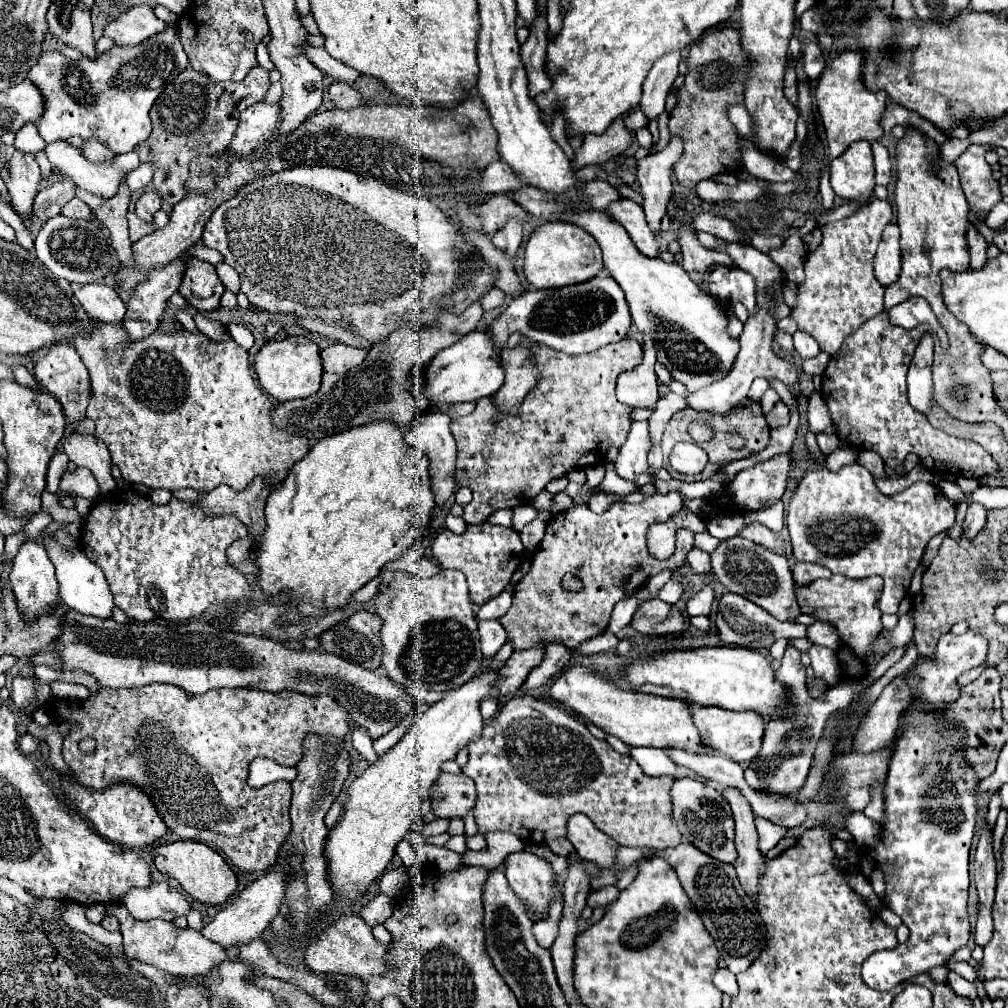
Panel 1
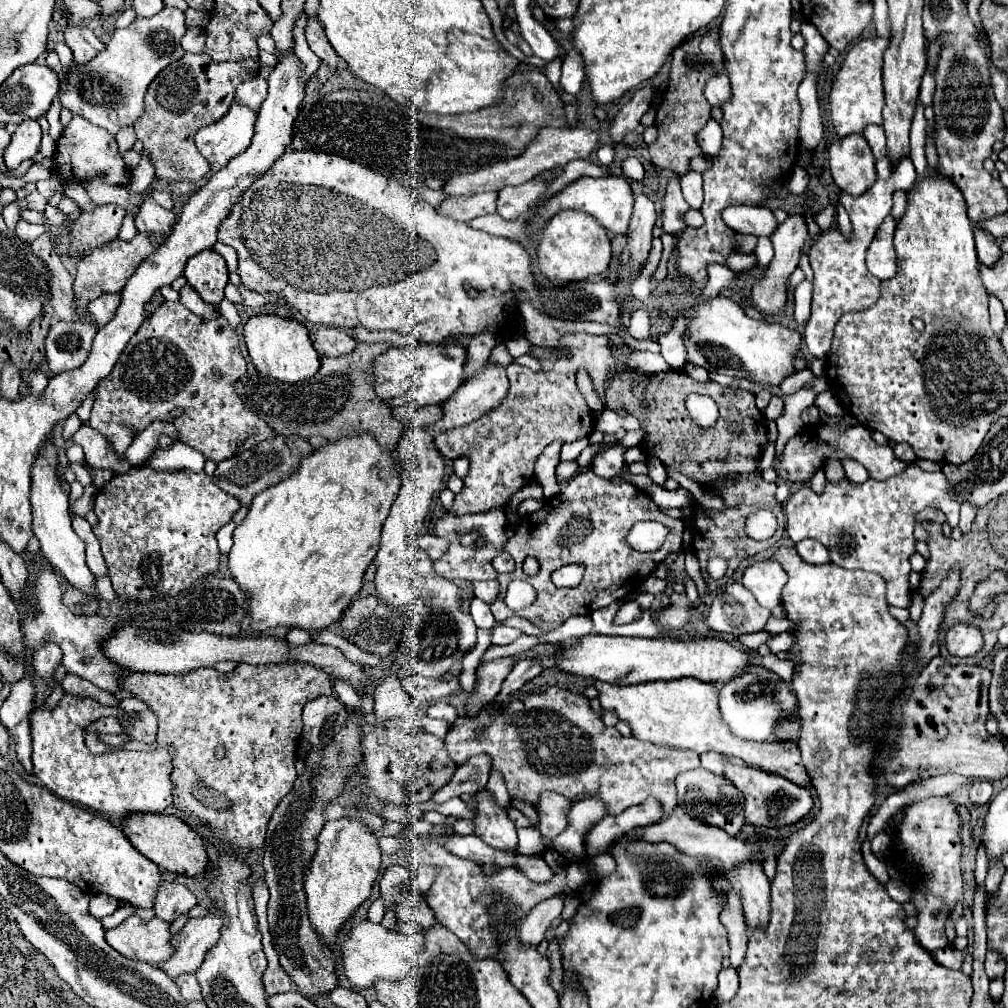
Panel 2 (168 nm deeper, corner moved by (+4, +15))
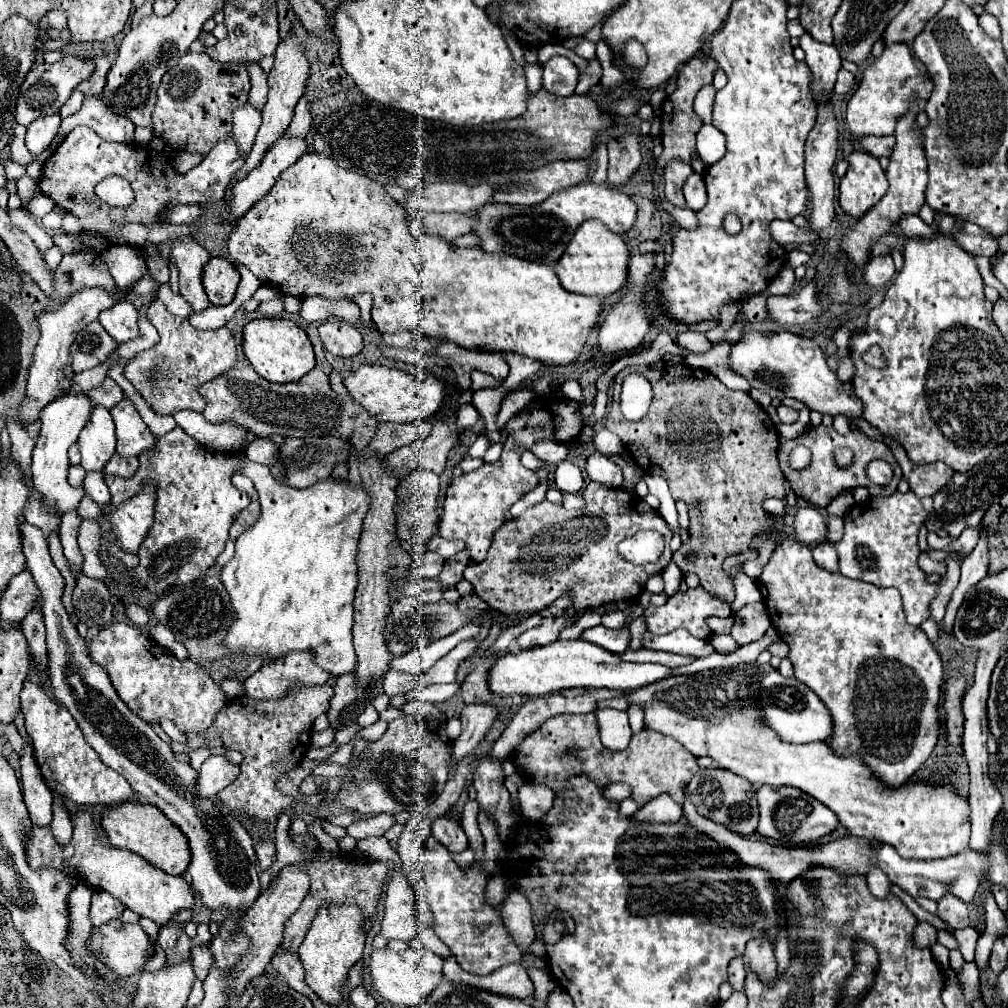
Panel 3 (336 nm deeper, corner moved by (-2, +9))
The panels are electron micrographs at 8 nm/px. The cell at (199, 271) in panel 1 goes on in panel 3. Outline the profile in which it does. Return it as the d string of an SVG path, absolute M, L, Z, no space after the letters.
M221 257L209 259L203 269L203 287L211 305L229 305L235 297L239 279L239 271L231 261Z

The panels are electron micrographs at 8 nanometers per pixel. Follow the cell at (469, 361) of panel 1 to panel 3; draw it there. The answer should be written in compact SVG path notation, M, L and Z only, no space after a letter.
M361 365L359 369L343 377L343 385L347 387L349 395L359 405L363 405L371 417L379 421L413 423L419 419L429 419L445 403L445 383L441 379L427 375L423 381L419 381L411 373L403 373L383 365Z

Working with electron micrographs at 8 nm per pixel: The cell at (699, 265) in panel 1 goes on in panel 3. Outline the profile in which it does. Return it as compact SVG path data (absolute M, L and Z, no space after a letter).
M679 159L669 161L665 167L665 197L677 207L687 207L681 187L691 173L693 173L691 165L685 161L679 161Z

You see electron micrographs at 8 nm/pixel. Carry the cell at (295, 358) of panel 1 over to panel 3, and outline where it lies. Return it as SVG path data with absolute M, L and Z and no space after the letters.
M255 319L243 327L243 353L253 369L267 381L299 381L315 367L313 347L307 333L289 319Z

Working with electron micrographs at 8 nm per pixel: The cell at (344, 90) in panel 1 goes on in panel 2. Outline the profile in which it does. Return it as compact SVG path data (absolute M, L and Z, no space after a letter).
M307 19L307 27L305 27L305 37L307 37L307 43L311 47L311 51L331 69L337 69L339 65L339 55L333 51L333 47L329 45L327 37L325 37L325 31L321 27L321 23L317 19Z

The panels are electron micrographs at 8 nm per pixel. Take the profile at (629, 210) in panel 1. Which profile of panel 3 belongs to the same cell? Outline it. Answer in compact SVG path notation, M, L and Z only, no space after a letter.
M587 181L575 187L567 187L567 191L555 191L555 195L535 207L515 207L491 201L475 211L477 225L473 227L473 233L479 237L479 247L485 253L499 251L553 267L583 221L599 219L613 233L627 233L635 221L635 215L637 205L631 201L631 197L613 187Z

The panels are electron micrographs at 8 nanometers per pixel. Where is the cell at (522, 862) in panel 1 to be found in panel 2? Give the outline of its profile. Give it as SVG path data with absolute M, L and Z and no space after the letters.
M481 791L477 793L479 805L477 805L477 817L475 817L475 835L481 837L487 845L513 851L517 845L517 827L509 821L503 807L497 807L493 799Z

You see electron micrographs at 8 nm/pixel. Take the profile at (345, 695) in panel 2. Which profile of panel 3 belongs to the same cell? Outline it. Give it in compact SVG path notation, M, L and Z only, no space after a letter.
M243 459L243 475L247 475L257 493L259 493L259 503L261 503L261 517L259 521L247 529L235 543L235 557L221 569L221 583L227 589L229 597L231 597L231 607L235 611L235 623L229 627L223 645L235 653L243 653L243 655L251 655L251 657L263 657L265 661L277 661L281 657L285 657L291 651L309 651L313 655L313 661L329 671L333 677L341 675L341 673L351 673L355 669L357 663L357 655L353 649L353 637L351 637L351 627L353 627L353 599L355 599L355 589L357 589L357 541L361 535L361 525L363 525L363 511L367 511L367 493L361 491L361 487L353 487L351 483L337 483L333 479L325 479L319 481L307 489L293 489L284 483L275 481L267 469L263 465L257 465L249 459Z

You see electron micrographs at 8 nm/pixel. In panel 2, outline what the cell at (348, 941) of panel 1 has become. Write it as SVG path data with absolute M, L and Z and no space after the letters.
M363 919L361 923L351 927L351 931L347 933L347 939L341 943L345 977L355 987L373 987L373 983L377 979L397 981L401 977L409 977L409 973L413 973L415 955L421 953L421 949L425 947L423 943L425 941L423 941L421 933L411 937L405 933L385 929L383 925L373 923L369 919Z

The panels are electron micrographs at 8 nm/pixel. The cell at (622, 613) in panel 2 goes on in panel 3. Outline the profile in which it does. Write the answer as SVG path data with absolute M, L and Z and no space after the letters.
M597 625L597 627L585 629L581 637L607 651L613 651L615 655L621 655L629 647L629 629L627 627L625 629L607 629L603 625Z

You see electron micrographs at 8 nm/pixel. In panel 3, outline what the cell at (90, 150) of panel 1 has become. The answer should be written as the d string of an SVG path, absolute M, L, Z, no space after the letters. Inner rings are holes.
M75 127L59 145L59 149L45 161L39 189L43 195L51 197L55 205L73 213L81 221L85 233L107 237L107 233L111 233L119 223L139 223L145 227L161 223L163 211L173 205L221 201L233 173L243 163L245 161L241 159L233 137L229 137L227 141L217 143L197 167L187 173L177 173L173 165L157 155L149 145L143 147L137 143L109 143L89 127ZM109 175L119 175L129 181L135 191L133 205L125 209L111 207L95 195L95 185Z

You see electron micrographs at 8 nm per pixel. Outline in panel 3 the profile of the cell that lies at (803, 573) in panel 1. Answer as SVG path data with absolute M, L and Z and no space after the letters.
M819 543L813 547L813 557L815 563L827 571L839 571L839 561L837 561L837 551L831 547L831 543Z

